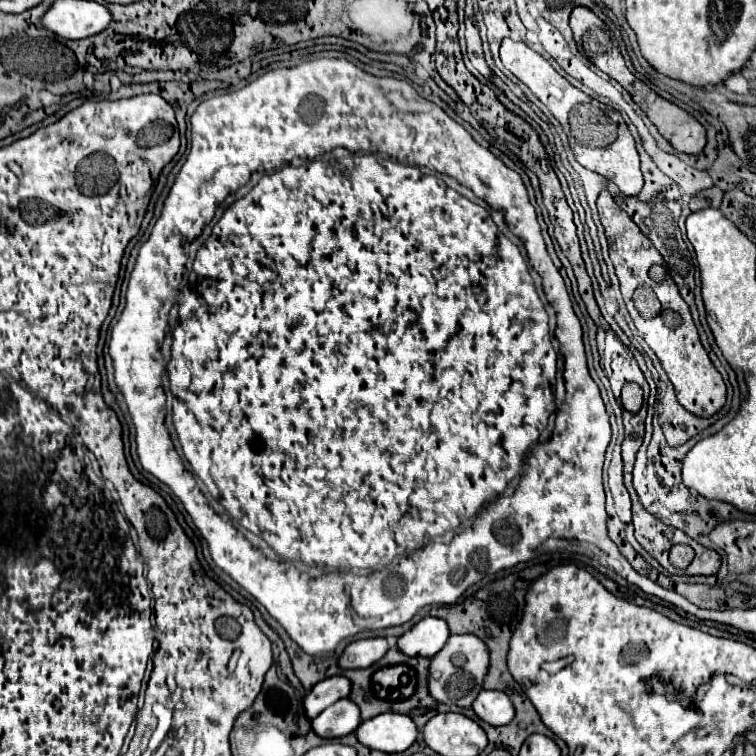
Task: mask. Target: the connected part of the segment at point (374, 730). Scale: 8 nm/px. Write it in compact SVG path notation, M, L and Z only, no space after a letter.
M381 713L367 721L361 721L359 727L355 729L355 737L357 741L365 741L363 745L367 745L369 749L377 749L385 753L399 753L411 747L419 739L419 729L415 729L415 723L411 723L411 717L403 717L401 713Z

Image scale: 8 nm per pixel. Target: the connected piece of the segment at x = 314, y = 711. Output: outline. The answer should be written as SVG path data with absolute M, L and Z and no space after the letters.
M329 677L319 681L305 697L303 697L303 707L305 715L309 719L317 717L323 709L333 705L335 701L347 697L351 691L351 683L345 677Z

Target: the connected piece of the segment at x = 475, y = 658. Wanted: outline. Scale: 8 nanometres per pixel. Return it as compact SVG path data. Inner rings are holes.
M449 635L443 649L431 657L427 687L435 701L457 707L471 707L471 701L477 697L479 689L483 689L483 677L487 673L489 653L483 641L475 635Z

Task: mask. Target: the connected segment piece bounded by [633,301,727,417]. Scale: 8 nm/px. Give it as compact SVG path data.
M683 301L671 303L667 307L667 315L657 315L653 319L633 321L639 335L645 339L645 343L653 349L653 353L659 357L665 373L669 375L669 381L673 383L677 391L677 401L697 417L711 417L725 405L725 383L719 371L713 367L707 351L703 349L699 341L697 327L691 319L689 305Z

